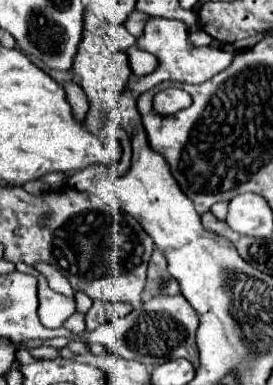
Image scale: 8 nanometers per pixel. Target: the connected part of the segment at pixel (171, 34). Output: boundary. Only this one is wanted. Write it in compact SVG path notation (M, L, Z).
M152 18L146 22L144 26L144 34L138 38L136 46L144 52L150 52L158 58L158 68L152 74L146 74L142 78L130 76L128 80L128 88L138 96L150 88L154 88L156 84L164 82L164 80L174 80L174 82L188 82L188 84L200 84L206 82L208 78L212 78L214 74L222 72L234 58L234 54L224 52L220 48L210 48L210 46L202 46L196 48L186 40L186 26L180 20L166 20L166 18Z

